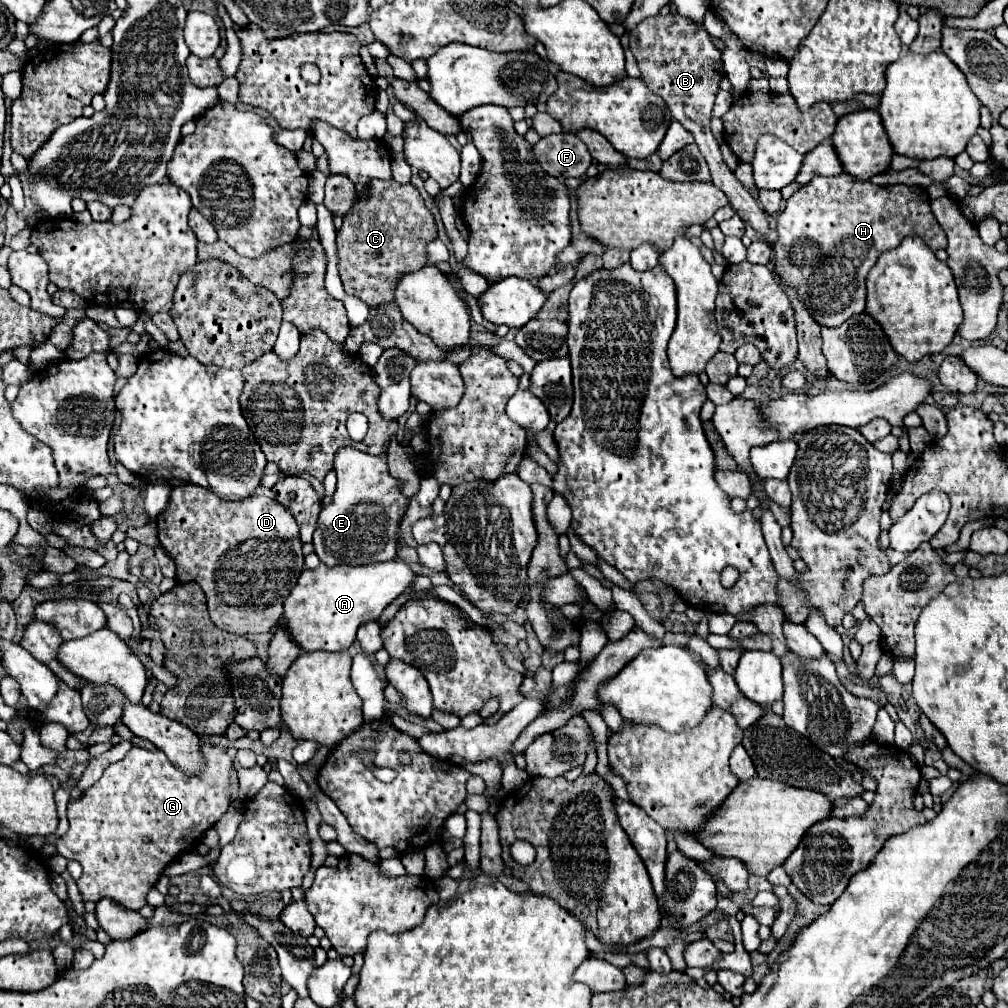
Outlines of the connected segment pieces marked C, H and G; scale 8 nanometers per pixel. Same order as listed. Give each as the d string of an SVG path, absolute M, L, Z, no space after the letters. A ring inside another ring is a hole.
M373 180L369 194L357 198L357 208L343 220L343 228L337 232L339 272L345 292L357 296L369 308L391 302L397 280L427 264L425 246L435 238L435 220L413 184Z
M847 174L833 178L817 176L805 188L797 190L785 210L777 216L777 242L773 274L787 286L795 288L799 300L811 312L819 326L837 328L845 320L865 312L865 278L875 260L891 248L897 248L907 234L917 234L931 250L947 246L947 238L929 208L929 194L921 186L875 186L871 182L853 180Z
M202 743L201 752L205 772L189 776L173 766L161 750L149 752L133 746L129 754L121 762L111 764L79 800L69 802L69 832L61 836L61 840L55 834L21 836L21 844L33 849L53 844L56 854L77 860L83 866L83 876L77 880L83 900L111 898L131 910L139 910L163 868L181 852L193 850L201 836L229 808L227 788L233 762L227 752L217 746ZM145 836L151 838L149 844L143 842Z

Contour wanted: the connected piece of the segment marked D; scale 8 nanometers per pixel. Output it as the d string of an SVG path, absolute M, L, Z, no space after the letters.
M179 484L171 490L171 496L169 496L169 504L167 508L163 510L163 514L157 516L157 530L159 530L159 544L161 548L175 560L175 568L177 568L177 574L175 574L175 582L177 584L187 584L187 582L197 582L201 586L201 590L205 592L207 596L207 606L209 606L209 616L213 620L213 624L225 632L231 632L231 634L237 634L237 636L243 636L243 634L257 634L257 632L269 632L281 618L283 614L283 602L285 598L289 596L293 584L297 582L299 574L305 570L305 564L303 564L303 552L301 552L301 538L299 538L299 526L297 526L297 520L291 516L291 512L281 506L277 500L273 498L267 498L267 496L251 496L249 500L239 500L239 502L229 502L229 500L221 500L215 492L211 492L209 488L197 488L193 484Z

